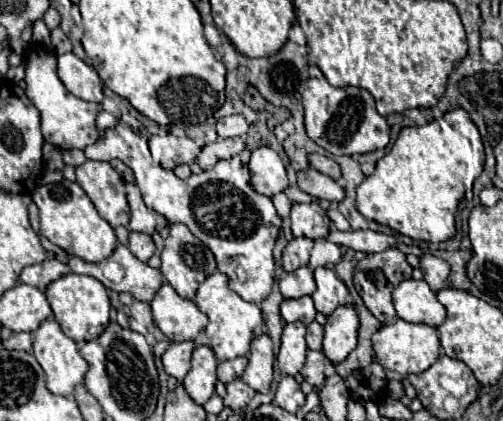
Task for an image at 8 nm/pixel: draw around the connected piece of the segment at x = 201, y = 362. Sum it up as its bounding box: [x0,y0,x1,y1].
[184,347,218,405]

